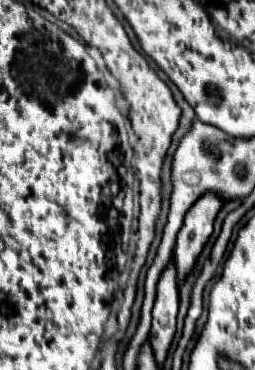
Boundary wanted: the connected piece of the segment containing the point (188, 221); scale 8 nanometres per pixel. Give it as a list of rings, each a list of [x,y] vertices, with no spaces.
[[[207,191],[187,211],[173,251],[177,263],[177,283],[181,283],[185,275],[193,269],[203,245],[213,233],[213,221],[223,205],[225,199],[221,199],[215,191]]]

